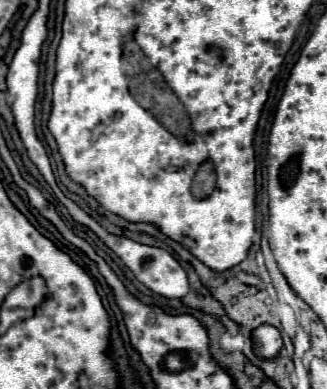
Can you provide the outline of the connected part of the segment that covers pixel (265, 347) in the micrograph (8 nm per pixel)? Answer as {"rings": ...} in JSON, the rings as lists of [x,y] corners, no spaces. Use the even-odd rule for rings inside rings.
{"rings":[[[260,326],[254,330],[254,338],[258,340],[258,354],[262,354],[264,358],[274,358],[280,348],[282,348],[282,336],[280,330],[274,326]]]}

